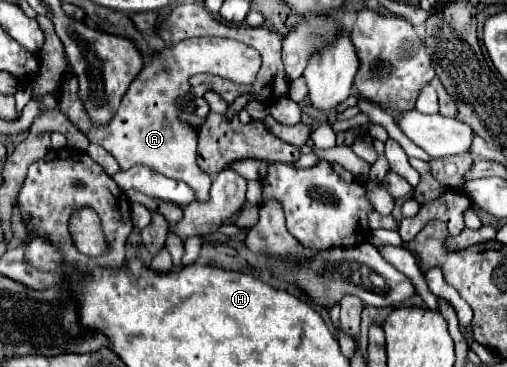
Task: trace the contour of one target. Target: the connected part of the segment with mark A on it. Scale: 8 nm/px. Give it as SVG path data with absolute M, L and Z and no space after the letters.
M188 38L172 48L164 48L150 60L144 60L144 68L140 76L130 84L116 118L112 118L106 126L94 126L88 114L82 108L78 98L78 80L70 76L70 80L62 82L58 88L58 106L72 120L72 124L82 130L90 142L106 146L106 150L118 160L122 170L128 170L134 164L144 164L168 178L186 182L198 202L206 202L212 178L202 172L196 164L196 128L178 120L180 110L176 108L176 98L190 90L188 78L198 72L212 72L222 78L230 78L240 84L252 84L260 70L260 54L238 40L230 38Z

